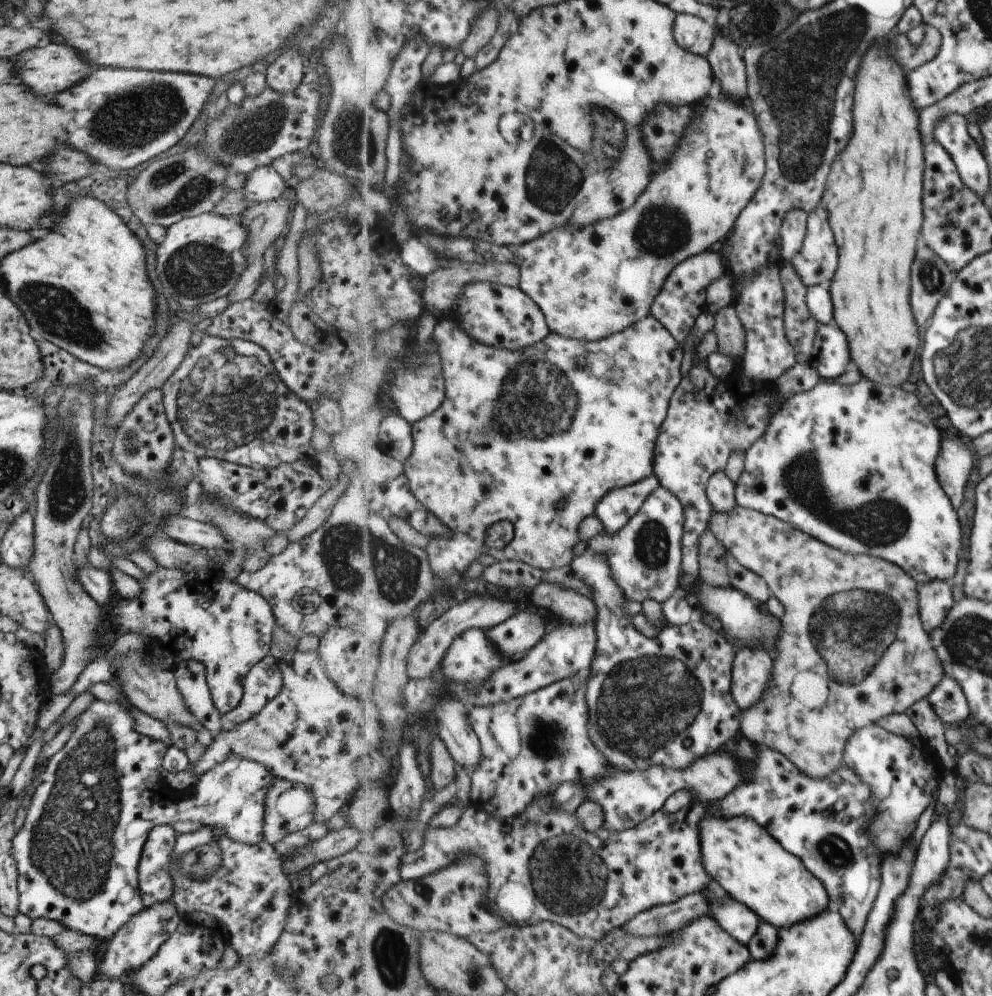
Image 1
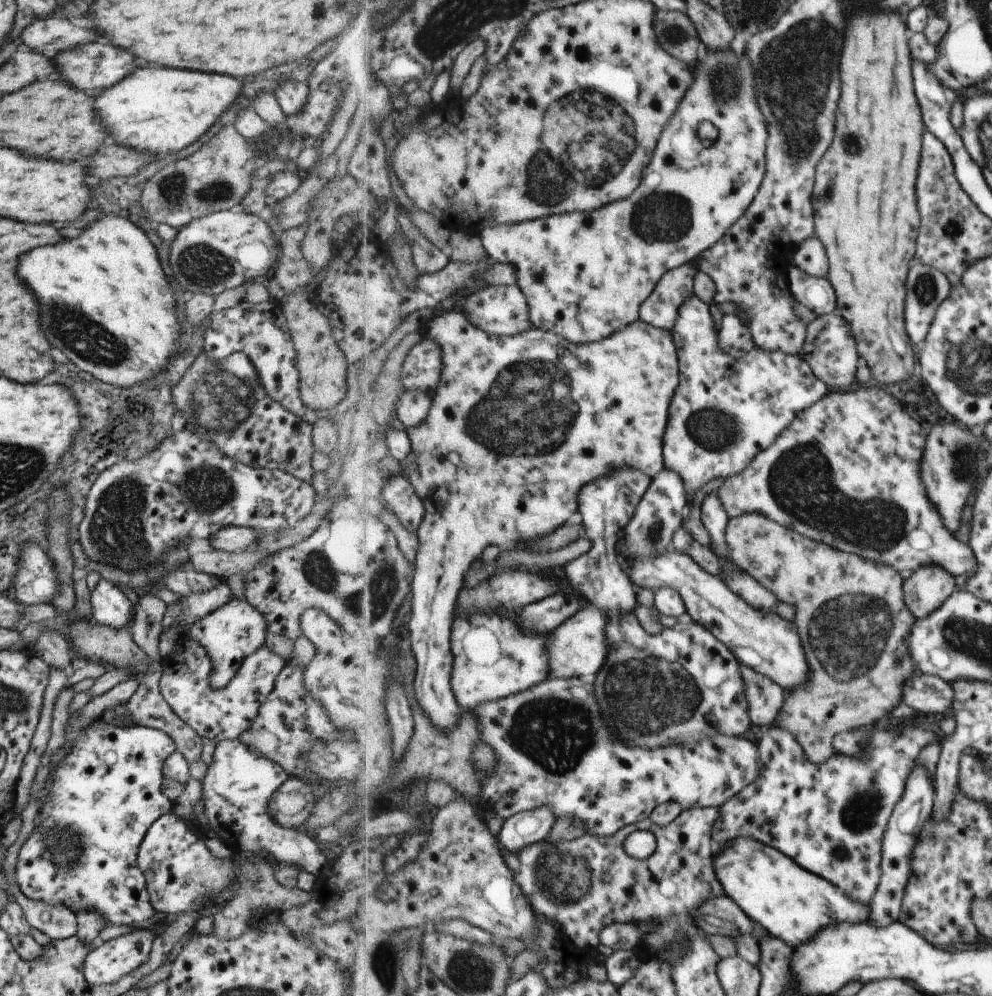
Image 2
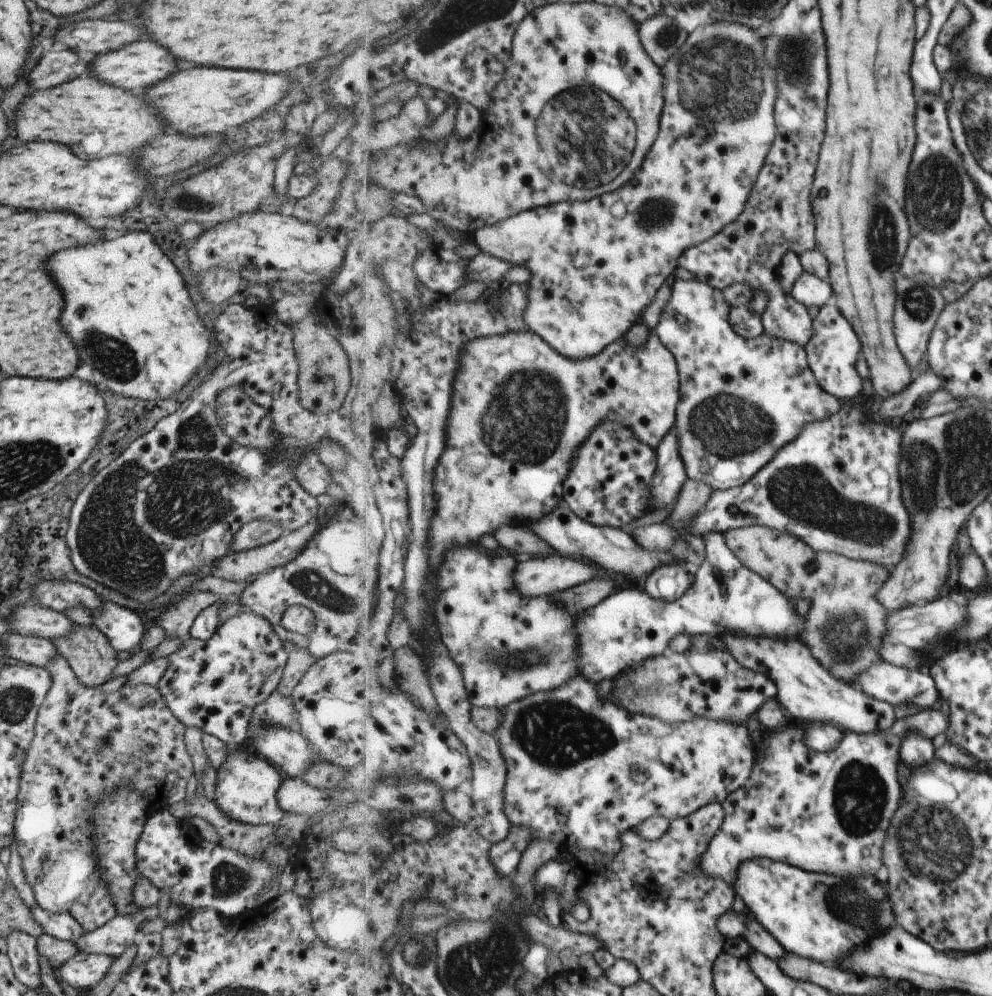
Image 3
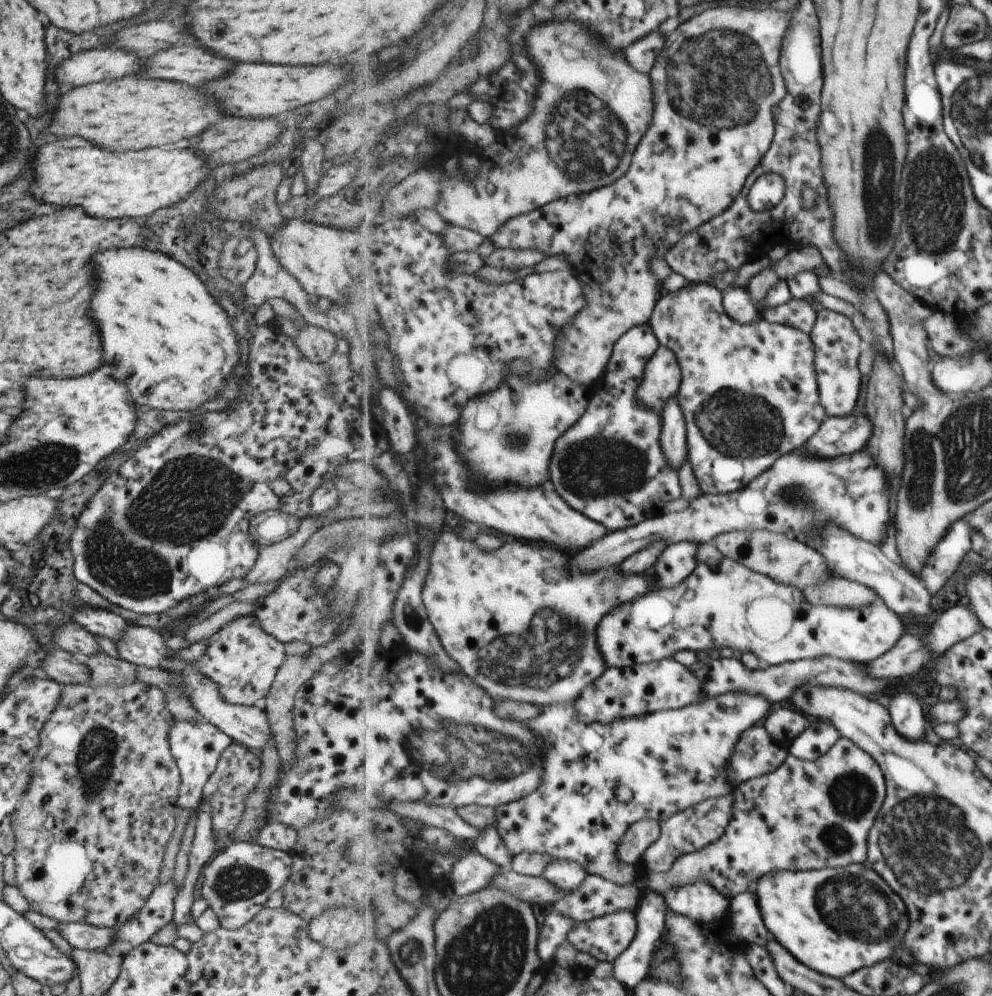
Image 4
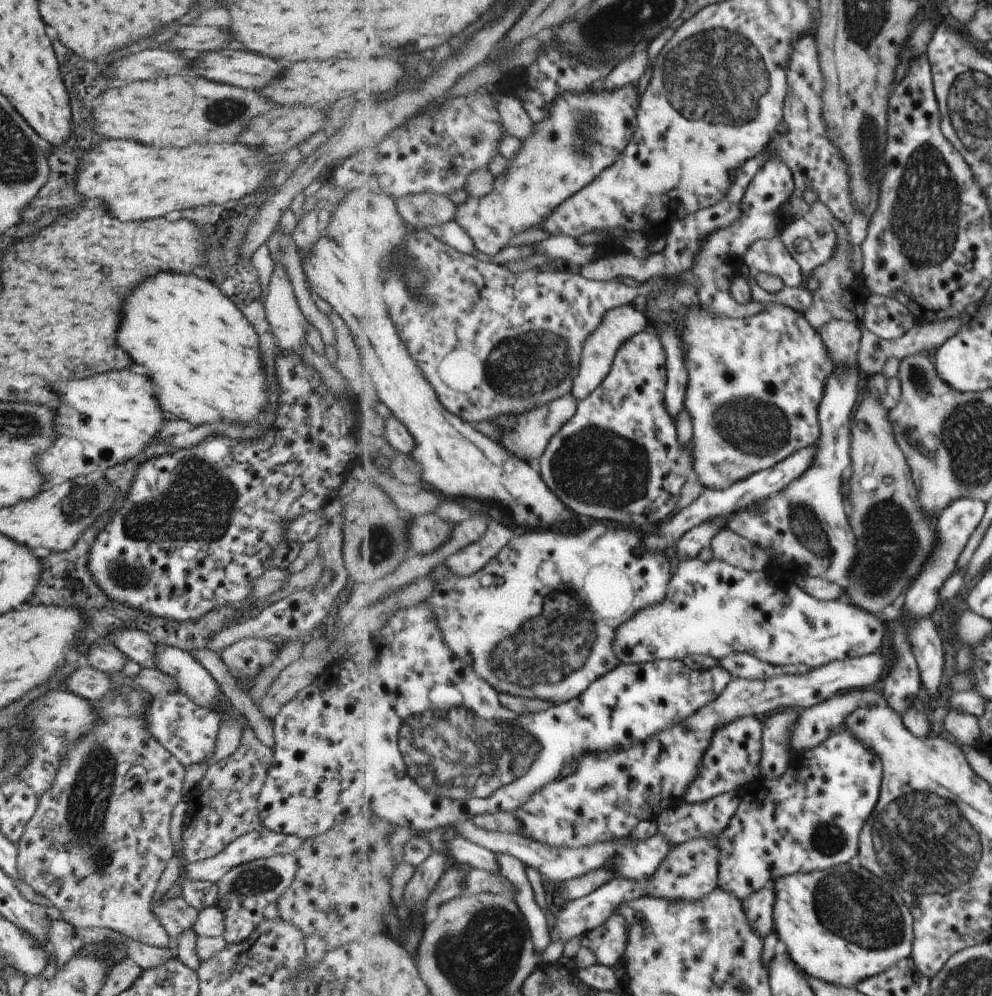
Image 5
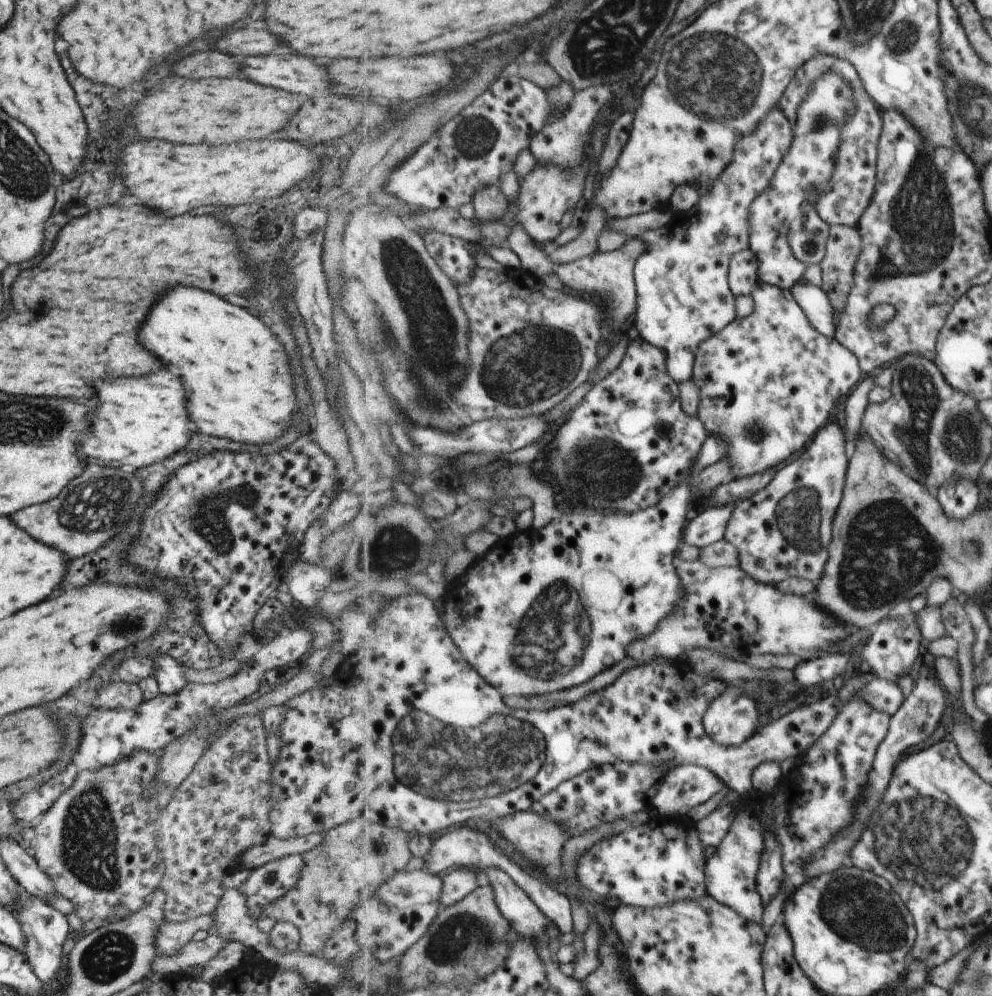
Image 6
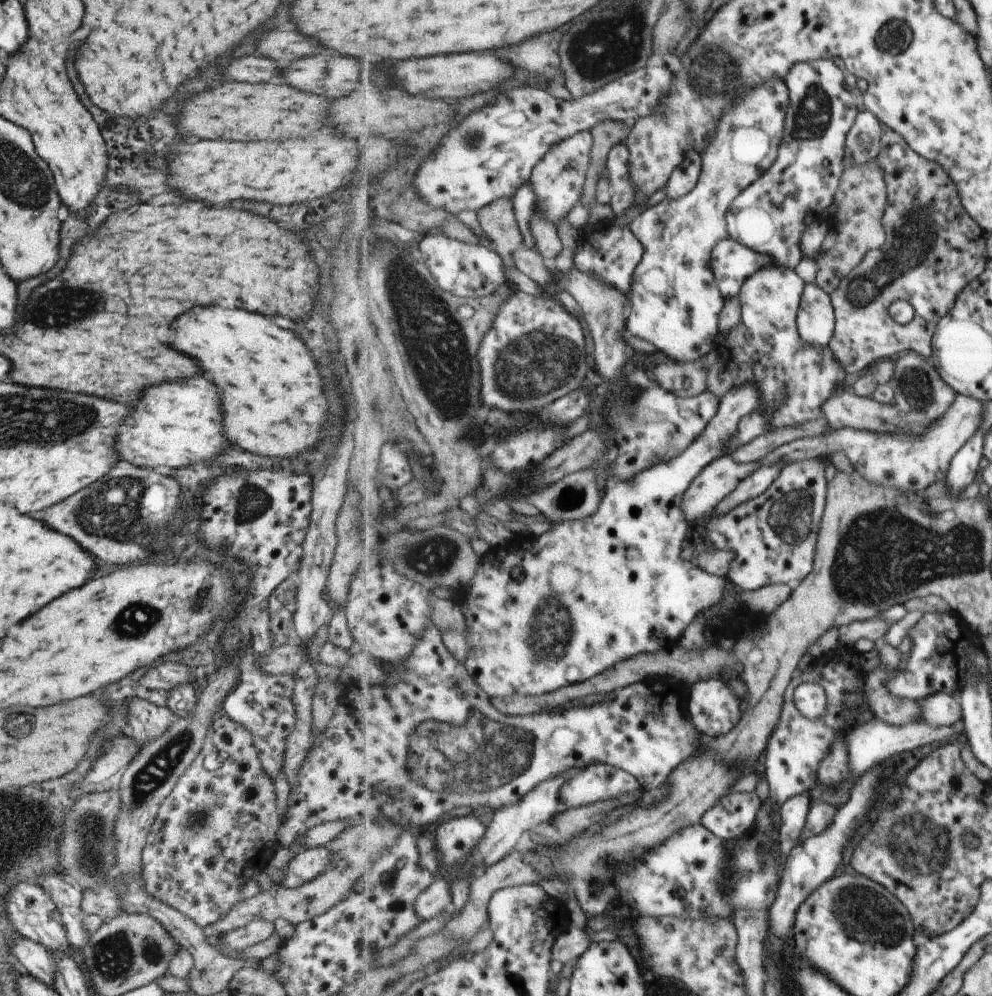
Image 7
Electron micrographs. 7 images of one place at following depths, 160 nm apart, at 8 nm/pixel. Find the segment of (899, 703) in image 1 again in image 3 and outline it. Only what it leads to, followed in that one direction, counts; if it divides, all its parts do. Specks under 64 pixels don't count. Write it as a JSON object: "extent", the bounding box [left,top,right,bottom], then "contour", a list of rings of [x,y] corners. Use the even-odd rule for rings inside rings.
{"extent":[726,525,892,683],"contour":[[[765,525],[729,530],[726,539],[729,548],[753,572],[772,581],[793,600],[811,601],[801,639],[835,678],[843,683],[854,682],[874,665],[885,662],[880,648],[884,646],[891,610],[878,599],[878,595],[892,578],[890,568],[839,553],[817,551],[795,534]]]}

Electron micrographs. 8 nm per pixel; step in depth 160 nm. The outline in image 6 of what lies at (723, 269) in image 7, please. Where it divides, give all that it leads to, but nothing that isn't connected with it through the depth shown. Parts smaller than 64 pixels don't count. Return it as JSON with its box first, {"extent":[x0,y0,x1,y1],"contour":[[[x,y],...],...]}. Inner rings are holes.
{"extent":[729,248,760,296],"contour":[[[749,248],[732,256],[729,273],[730,286],[736,296],[751,295],[760,282],[760,264]]]}

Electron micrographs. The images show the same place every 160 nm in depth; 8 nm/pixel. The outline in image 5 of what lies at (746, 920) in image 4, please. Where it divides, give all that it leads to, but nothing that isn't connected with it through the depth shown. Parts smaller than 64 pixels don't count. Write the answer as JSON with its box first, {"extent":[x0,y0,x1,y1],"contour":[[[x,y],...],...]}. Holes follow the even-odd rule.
{"extent":[742,884,775,939],"contour":[[[771,884],[770,886],[763,887],[757,893],[752,893],[748,899],[742,902],[745,914],[753,930],[764,939],[775,931],[775,899],[775,891]]]}

